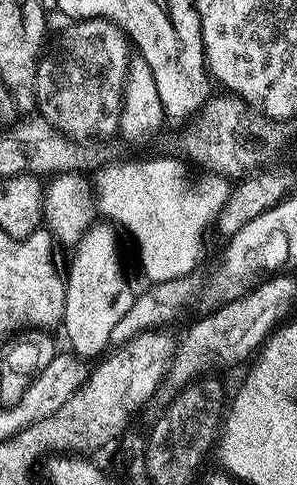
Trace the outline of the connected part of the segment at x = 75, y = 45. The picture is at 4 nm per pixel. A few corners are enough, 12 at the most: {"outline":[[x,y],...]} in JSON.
{"outline":[[72,22],[38,62],[38,114],[62,133],[118,130],[131,45]]}

